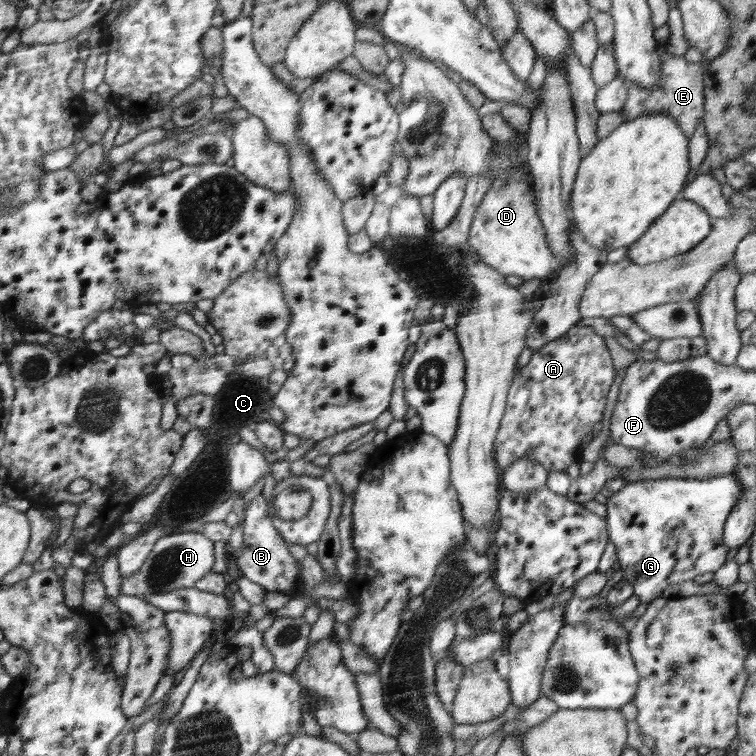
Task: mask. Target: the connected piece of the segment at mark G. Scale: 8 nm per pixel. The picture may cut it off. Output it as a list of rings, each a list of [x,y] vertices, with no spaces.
[[[726,474],[726,476],[716,476],[716,478],[708,478],[706,480],[684,479],[684,478],[660,478],[658,480],[642,480],[626,483],[621,490],[614,495],[608,497],[606,502],[608,516],[605,522],[609,528],[609,539],[616,545],[617,560],[620,562],[619,570],[623,572],[623,579],[632,586],[634,596],[638,597],[640,603],[651,603],[661,596],[661,593],[667,586],[674,584],[682,584],[682,580],[692,580],[698,574],[704,572],[716,572],[722,564],[726,562],[726,549],[724,543],[725,524],[729,519],[729,515],[733,513],[733,509],[740,502],[741,486],[736,476]]]

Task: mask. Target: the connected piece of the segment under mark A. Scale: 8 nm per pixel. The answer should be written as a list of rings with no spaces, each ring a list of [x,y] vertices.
[[[574,326],[560,338],[533,351],[530,361],[522,367],[509,388],[505,416],[502,417],[501,428],[497,432],[494,451],[502,473],[522,458],[538,461],[538,464],[548,472],[567,471],[570,464],[576,463],[582,456],[580,450],[582,440],[602,420],[606,394],[612,380],[614,380],[614,368],[607,344],[604,344],[604,340],[590,328]]]

